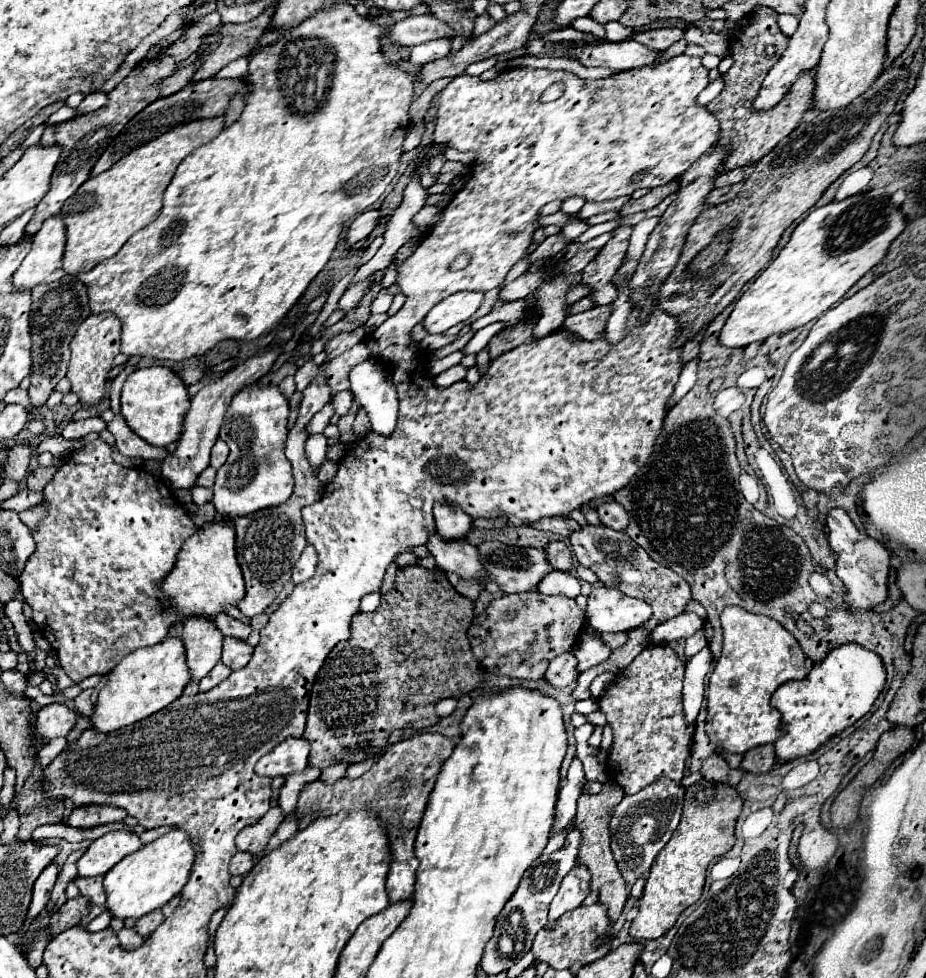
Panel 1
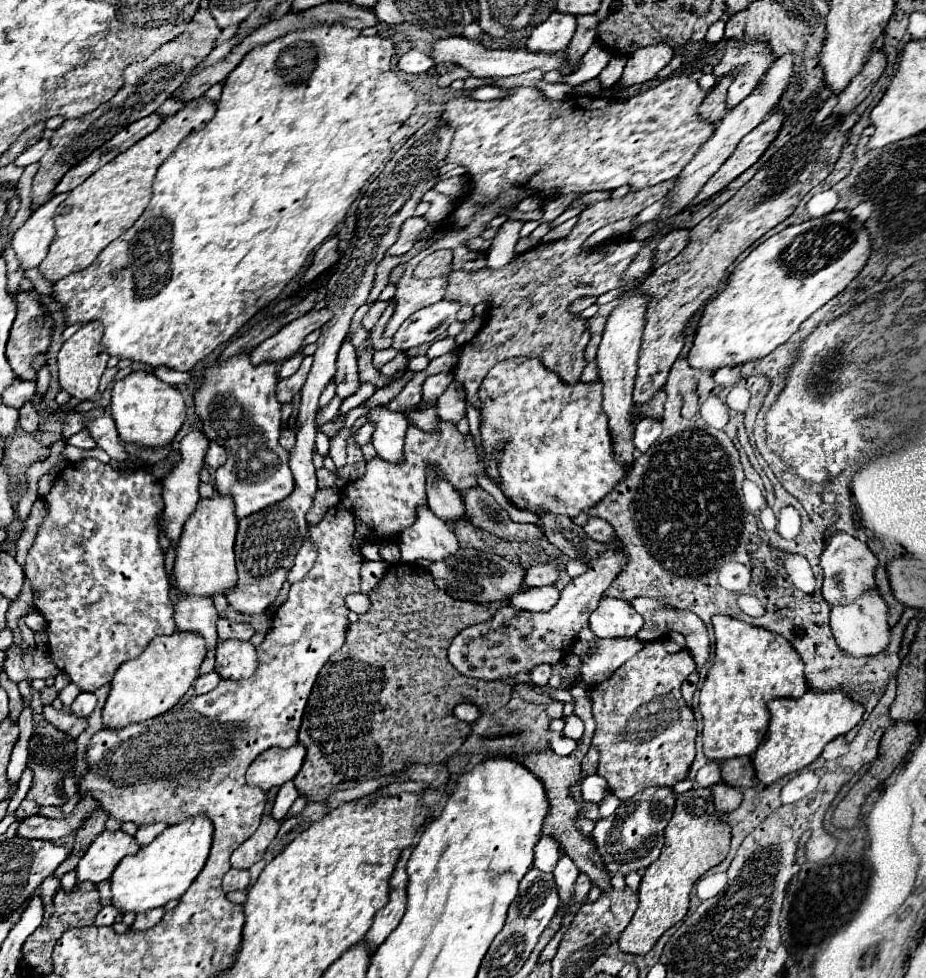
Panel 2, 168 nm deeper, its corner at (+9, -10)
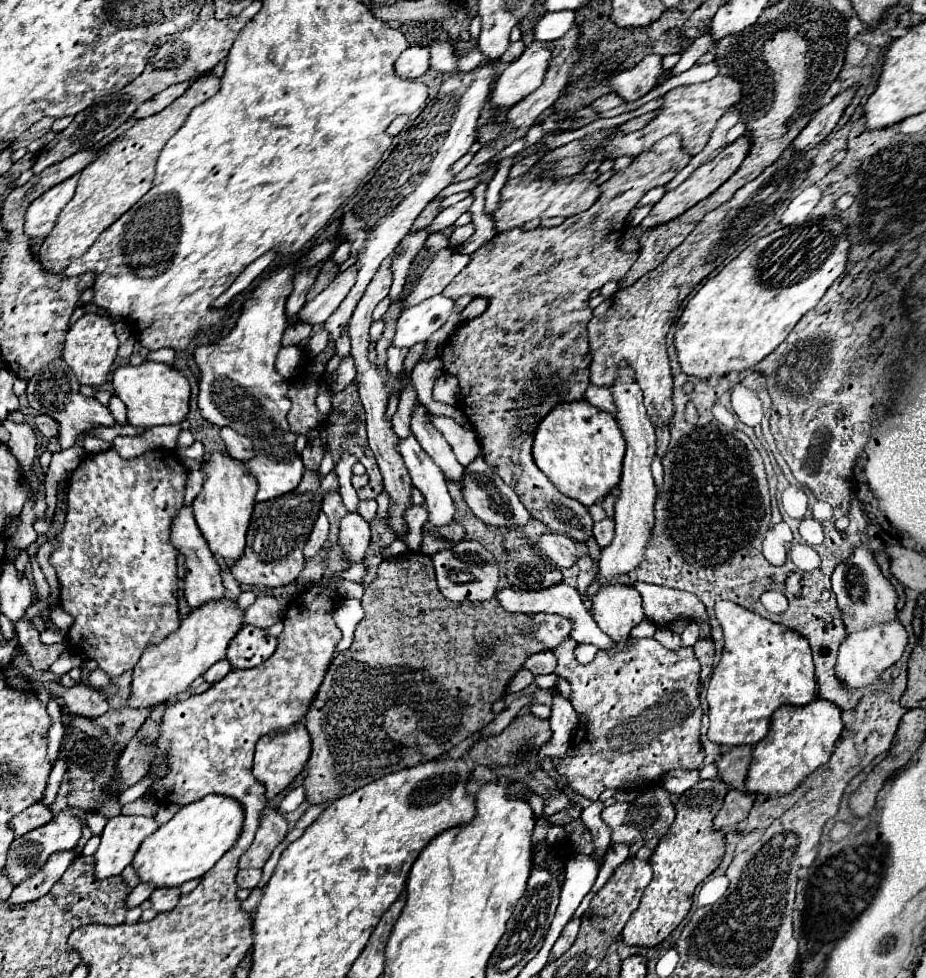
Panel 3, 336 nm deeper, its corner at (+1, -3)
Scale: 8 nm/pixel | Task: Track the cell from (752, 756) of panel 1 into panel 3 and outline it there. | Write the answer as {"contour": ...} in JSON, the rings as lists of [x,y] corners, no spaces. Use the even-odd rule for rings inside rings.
{"contour":[[[733,746],[719,758],[717,772],[727,786],[735,790],[743,790],[751,762],[751,752],[753,752],[751,746]]]}

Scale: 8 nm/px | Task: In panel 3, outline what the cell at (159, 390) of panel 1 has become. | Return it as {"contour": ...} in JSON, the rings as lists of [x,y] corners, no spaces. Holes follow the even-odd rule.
{"contour":[[[145,360],[139,366],[123,364],[113,370],[113,388],[115,394],[127,406],[127,420],[133,426],[153,428],[161,424],[179,424],[189,412],[189,382],[173,366],[161,362]]]}

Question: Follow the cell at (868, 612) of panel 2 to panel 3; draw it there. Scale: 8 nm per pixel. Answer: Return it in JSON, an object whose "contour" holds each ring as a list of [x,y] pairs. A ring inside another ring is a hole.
{"contour":[[[893,620],[889,624],[879,624],[879,626],[867,628],[863,632],[849,634],[839,648],[839,658],[835,664],[835,676],[849,690],[859,690],[863,686],[871,686],[877,678],[881,678],[881,674],[889,666],[893,666],[903,656],[905,646],[907,646],[907,632],[899,624],[899,620]]]}

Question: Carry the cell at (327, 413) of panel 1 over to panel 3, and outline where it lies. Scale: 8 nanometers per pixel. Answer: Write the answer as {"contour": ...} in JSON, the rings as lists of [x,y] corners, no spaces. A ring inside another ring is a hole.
{"contour":[[[345,326],[345,330],[341,332],[341,336],[337,338],[335,348],[337,348],[337,354],[339,354],[341,358],[347,358],[349,350],[351,350],[351,340],[349,340],[349,334],[347,334],[347,326]]]}

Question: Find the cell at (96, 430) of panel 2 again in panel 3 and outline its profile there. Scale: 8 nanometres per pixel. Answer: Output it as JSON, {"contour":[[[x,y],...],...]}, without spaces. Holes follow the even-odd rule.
{"contour":[[[57,358],[53,362],[45,364],[45,368],[41,368],[41,372],[37,372],[37,376],[33,376],[27,382],[27,400],[29,400],[29,406],[37,414],[47,414],[61,424],[59,444],[63,450],[71,448],[81,434],[85,434],[93,428],[99,428],[99,426],[113,426],[115,424],[107,406],[103,406],[99,400],[87,398],[79,392],[79,382],[63,358]]]}

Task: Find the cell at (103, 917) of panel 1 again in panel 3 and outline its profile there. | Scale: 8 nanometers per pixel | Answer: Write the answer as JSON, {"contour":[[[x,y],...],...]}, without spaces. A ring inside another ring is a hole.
{"contour":[[[145,882],[137,884],[137,886],[133,888],[133,892],[129,894],[129,898],[127,898],[127,908],[141,906],[145,900],[149,900],[149,896],[151,896],[151,892],[153,892],[153,890],[155,890],[155,888],[153,888],[153,884],[145,884]]]}

